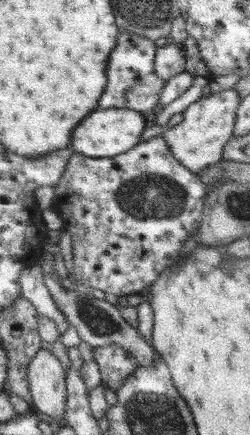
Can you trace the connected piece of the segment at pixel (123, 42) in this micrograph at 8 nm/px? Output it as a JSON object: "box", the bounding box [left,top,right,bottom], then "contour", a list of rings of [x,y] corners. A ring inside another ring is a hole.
{"box":[98,31,166,114],"contour":[[[119,31],[117,44],[108,56],[106,62],[106,77],[108,84],[104,88],[102,98],[98,100],[98,106],[102,110],[106,108],[126,108],[144,114],[160,112],[158,106],[158,95],[164,89],[166,82],[160,80],[160,76],[154,72],[154,57],[156,57],[156,44],[154,37],[130,34],[130,32]]]}

